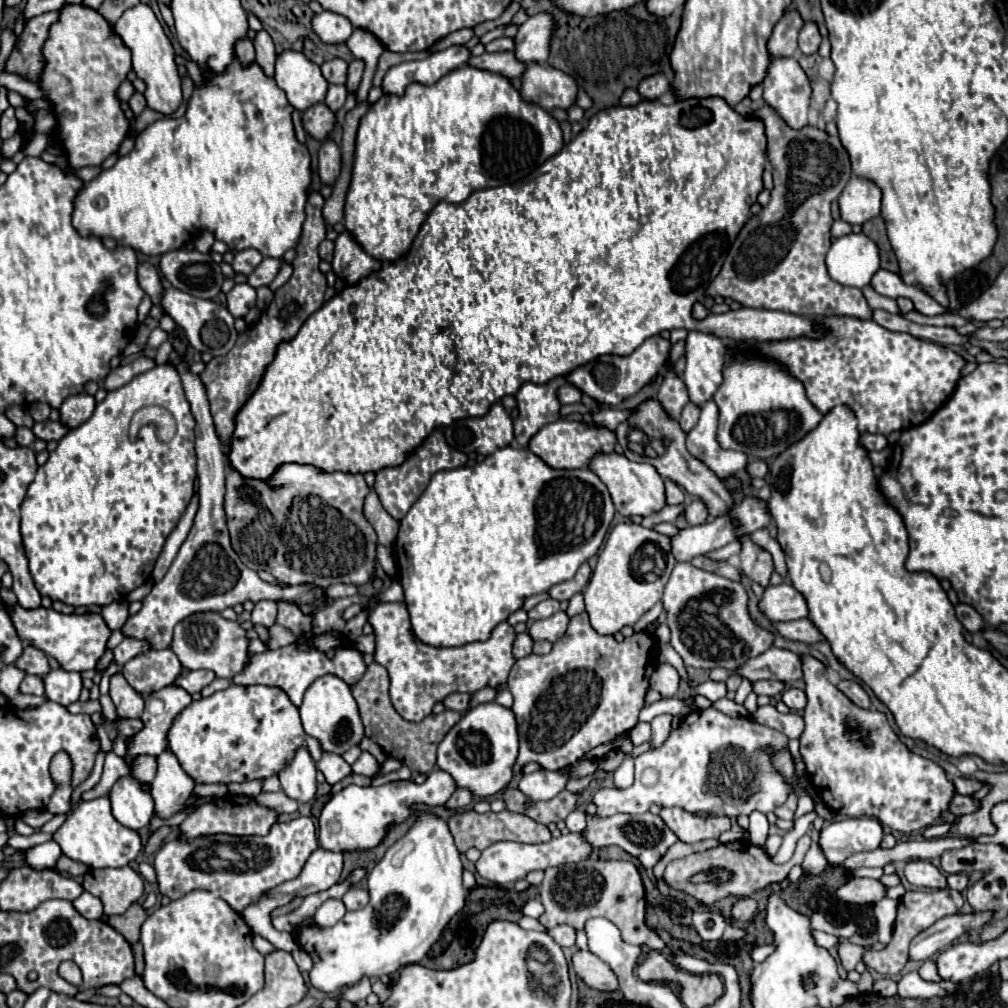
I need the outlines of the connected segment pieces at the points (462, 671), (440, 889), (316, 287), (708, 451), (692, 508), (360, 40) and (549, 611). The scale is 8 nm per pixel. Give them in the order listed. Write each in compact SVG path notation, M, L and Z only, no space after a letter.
M404 602L376 604L368 620L376 634L374 658L390 674L392 704L402 718L412 722L420 722L422 718L432 714L432 706L452 692L472 694L484 686L504 688L508 672L516 662L512 656L516 632L508 622L496 626L486 642L470 642L458 648L434 648L422 644L412 634Z
M420 814L410 832L402 836L368 874L368 892L370 902L360 910L346 912L338 924L322 928L314 922L314 918L306 918L294 930L300 948L310 954L314 962L310 970L310 984L328 996L360 982L364 976L380 978L382 974L392 974L402 966L420 962L428 954L430 946L440 938L448 920L464 908L466 890L462 886L462 862L446 822L432 814Z
M310 192L306 202L306 222L300 236L300 242L296 246L296 258L292 262L294 274L292 278L274 292L274 300L270 306L262 312L260 320L250 326L244 334L238 336L238 342L226 356L212 358L204 372L200 374L200 380L206 388L206 396L210 402L210 412L214 418L214 426L218 432L218 438L222 440L224 454L230 450L230 436L234 432L234 416L240 412L240 408L246 404L246 400L254 394L258 384L262 382L262 376L266 372L266 366L274 360L278 344L292 340L300 326L308 320L310 314L314 314L324 304L324 292L326 292L326 278L318 270L320 258L318 258L318 244L326 238L326 224L322 218L322 206L324 198L320 192Z
M710 400L702 406L696 428L686 436L686 448L692 456L708 464L718 478L726 478L732 476L732 472L744 470L748 464L748 456L737 450L722 450L716 442L716 428L718 428L718 406Z
M694 500L694 502L690 502L690 504L686 506L686 510L684 510L684 518L686 518L686 522L692 524L692 526L696 526L696 524L704 524L706 518L708 518L708 510L706 510L704 502L702 502L702 500Z
M356 28L350 36L350 40L346 40L346 46L350 48L350 52L364 62L364 76L362 76L362 82L360 82L360 88L358 88L358 100L356 104L362 104L372 88L372 78L374 78L374 72L376 72L376 66L378 66L378 58L384 50L384 46L380 44L380 40L372 34L372 32L366 32L362 28Z
M548 598L548 600L540 602L538 606L534 606L534 608L528 612L528 618L532 618L532 620L542 620L542 618L552 616L552 614L558 612L558 610L560 610L560 602Z

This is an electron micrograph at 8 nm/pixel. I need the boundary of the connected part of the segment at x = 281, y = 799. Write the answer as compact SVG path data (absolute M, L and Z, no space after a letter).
M268 792L268 794L258 794L254 800L258 800L258 804L278 812L278 814L292 814L298 808L298 802L290 800L284 792Z

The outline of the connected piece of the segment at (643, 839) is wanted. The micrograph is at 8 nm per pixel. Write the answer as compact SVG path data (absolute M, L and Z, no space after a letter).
M646 812L646 814L614 814L608 818L598 818L594 814L588 814L588 828L586 828L586 838L594 848L602 848L602 846L620 846L622 850L626 850L628 854L632 854L634 858L638 858L638 862L644 868L652 868L662 856L664 852L678 840L674 832L670 832L670 828L666 828L666 824L662 822L660 816Z

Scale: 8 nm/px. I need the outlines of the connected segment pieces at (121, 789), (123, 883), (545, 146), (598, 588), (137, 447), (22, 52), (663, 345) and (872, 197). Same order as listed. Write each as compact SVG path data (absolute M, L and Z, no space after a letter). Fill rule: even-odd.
M132 776L120 778L112 786L108 798L112 802L114 818L130 830L144 828L154 816L154 800L150 792L144 792L142 782Z
M130 866L90 870L82 882L84 890L98 896L104 904L104 914L122 914L144 894L142 876Z
M462 66L436 84L410 84L404 96L382 96L360 120L352 182L346 194L344 226L362 250L380 262L398 262L410 250L428 212L438 202L464 202L472 192L514 184L562 150L562 130L552 114L528 104L508 78Z
M634 522L612 528L598 556L598 564L586 586L586 612L598 634L616 634L624 626L634 626L644 612L660 602L664 584L676 560L670 552L670 538Z
M164 364L164 366L154 366L152 370L136 376L130 384L114 390L114 392L108 392L106 398L102 402L96 404L96 410L92 412L92 416L80 424L76 430L72 428L56 446L54 452L50 452L50 458L46 460L44 466L38 468L36 472L36 478L34 482L30 484L28 492L26 492L26 498L22 502L22 526L20 526L20 532L22 532L22 544L26 548L26 558L28 558L28 568L30 568L30 574L32 574L32 580L34 580L34 586L38 588L38 592L42 596L48 596L50 600L60 600L68 606L106 606L106 604L112 604L116 600L126 600L126 596L136 590L138 586L142 586L150 574L152 574L152 568L156 564L156 558L160 556L162 552L162 546L168 538L168 534L174 530L174 526L178 524L180 516L184 514L190 498L192 498L192 492L194 492L194 478L196 478L196 452L194 452L194 416L190 412L190 404L184 396L184 390L182 390L182 382L178 380L178 372L172 364ZM142 406L162 406L166 410L172 412L176 424L178 424L178 430L174 434L174 438L170 442L160 442L156 440L154 444L152 442L130 442L128 438L128 426L130 426L130 420L134 416L134 412L138 412Z
M48 12L32 18L24 26L24 34L20 42L14 46L10 60L6 62L6 72L20 74L22 78L28 78L32 82L40 78L40 70L44 66L42 44L48 38L48 28L56 22L56 18L58 12Z
M652 336L652 338L644 340L630 356L614 356L614 354L600 356L600 358L592 360L592 362L586 362L586 364L574 368L574 372L566 374L566 380L570 384L574 384L582 394L588 394L590 398L594 398L600 404L618 406L624 398L634 396L656 374L662 372L666 360L668 360L670 348L672 348L670 340L664 340L662 336Z
M852 176L838 198L840 218L848 224L864 224L880 214L880 198L882 192L874 182Z

